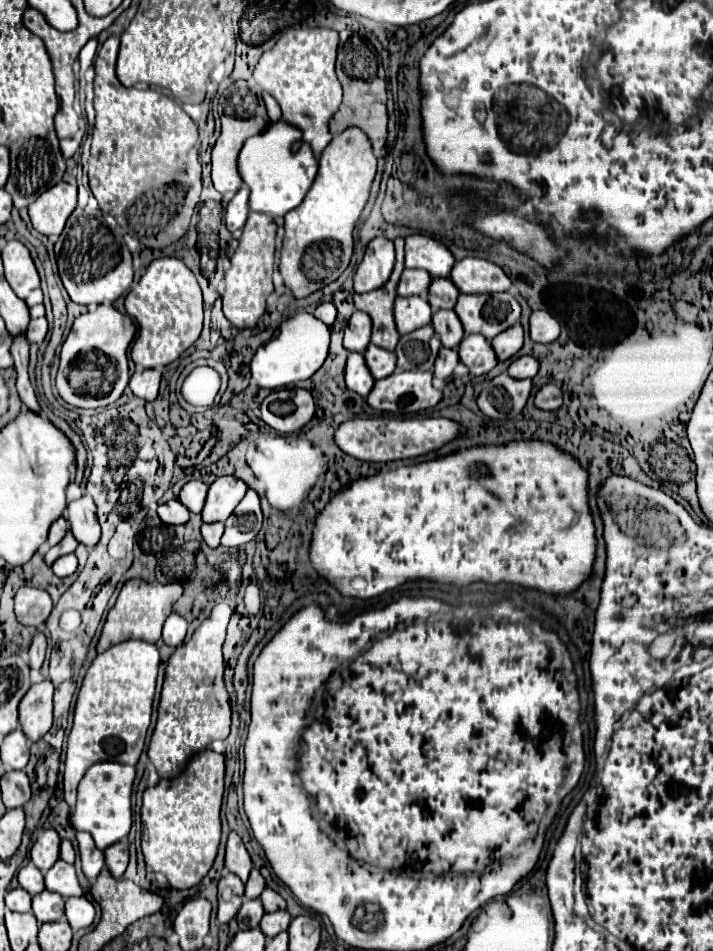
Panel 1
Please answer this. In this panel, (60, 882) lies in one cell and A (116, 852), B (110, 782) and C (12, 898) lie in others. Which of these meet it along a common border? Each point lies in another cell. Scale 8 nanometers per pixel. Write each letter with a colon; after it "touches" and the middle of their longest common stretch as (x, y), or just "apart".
A: apart
B: apart
C: apart

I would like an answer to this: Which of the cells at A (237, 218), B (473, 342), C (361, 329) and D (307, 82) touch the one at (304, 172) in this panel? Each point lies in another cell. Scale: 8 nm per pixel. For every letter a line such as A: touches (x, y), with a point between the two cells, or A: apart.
A: touches (248, 195)
B: apart
C: apart
D: touches (302, 137)

